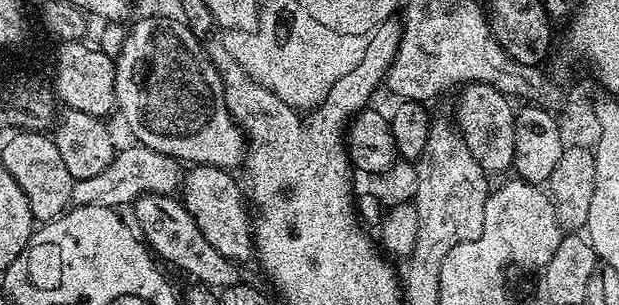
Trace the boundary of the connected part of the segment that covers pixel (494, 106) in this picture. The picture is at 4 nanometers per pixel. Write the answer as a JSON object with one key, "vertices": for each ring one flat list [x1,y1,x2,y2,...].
{"vertices":[[466,84,459,92,454,123,464,135,466,146,470,146,470,154,474,154,485,173,509,171,514,162,516,112,512,108,513,101,489,84]]}

